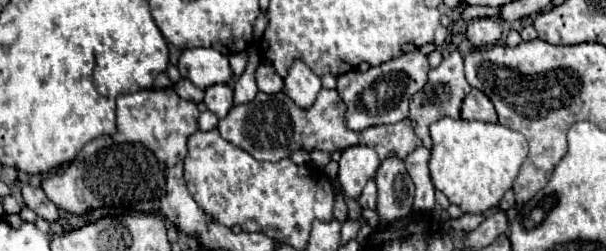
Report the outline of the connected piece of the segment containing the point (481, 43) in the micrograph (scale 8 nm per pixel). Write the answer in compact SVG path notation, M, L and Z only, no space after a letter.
M484 17L484 19L474 19L470 25L468 25L468 31L466 31L466 37L468 41L474 45L474 47L488 47L488 45L494 45L502 35L502 25L498 19L490 19L490 17Z

